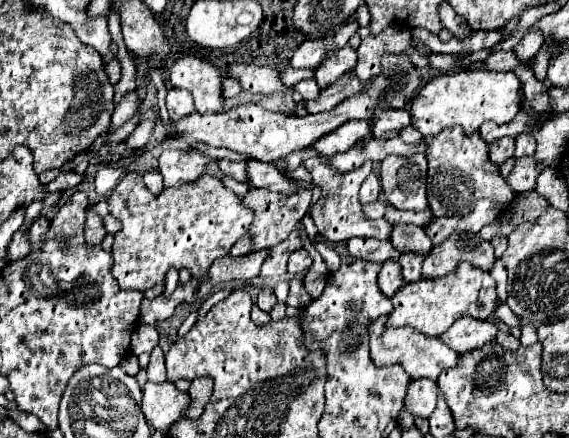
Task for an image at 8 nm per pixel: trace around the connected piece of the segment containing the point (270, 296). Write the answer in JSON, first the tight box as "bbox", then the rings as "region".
{"bbox":[256,287,276,311],"region":[[[264,287],[258,297],[256,297],[256,305],[262,309],[262,311],[270,311],[274,305],[276,305],[276,297],[274,297],[274,291],[270,287]]]}

